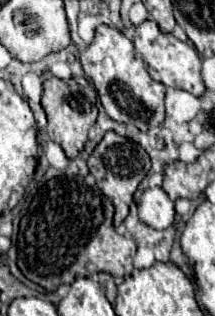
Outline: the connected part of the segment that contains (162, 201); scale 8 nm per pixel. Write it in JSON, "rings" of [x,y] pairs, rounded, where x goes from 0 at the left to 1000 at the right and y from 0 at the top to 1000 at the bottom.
{"rings":[[[684,595],[637,639],[637,665],[656,703],[730,728],[795,715],[814,696],[805,633],[767,614],[758,595]]]}

